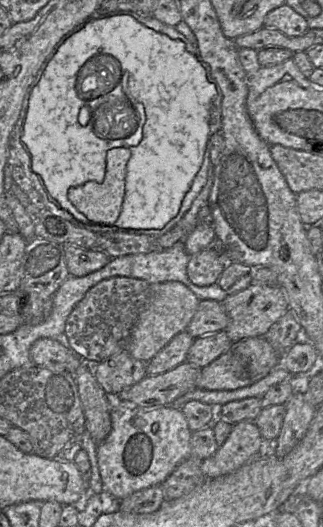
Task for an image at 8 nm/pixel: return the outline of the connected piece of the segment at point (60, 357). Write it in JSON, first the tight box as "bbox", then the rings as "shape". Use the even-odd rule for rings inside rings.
{"bbox":[30,338,82,374],"shape":[[[40,338],[33,343],[30,356],[36,367],[56,371],[67,371],[74,374],[82,363],[70,347],[50,338]]]}

